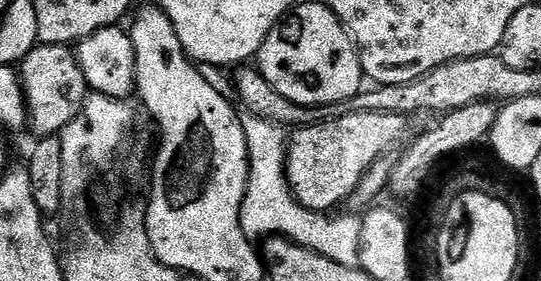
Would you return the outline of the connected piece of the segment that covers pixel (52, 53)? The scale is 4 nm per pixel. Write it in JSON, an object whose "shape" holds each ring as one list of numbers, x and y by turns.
{"shape":[[43,44,30,50,25,60,19,64,21,86,25,90,25,107,27,109,27,128,34,132,34,137,57,136,75,117,80,116,85,99,91,94,89,84,85,81,83,70,77,61,76,51,64,44]]}

